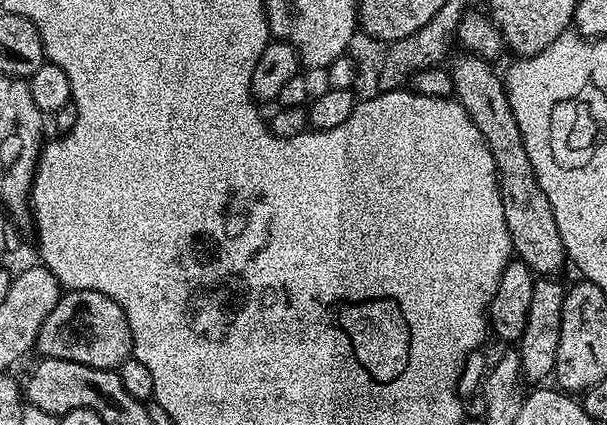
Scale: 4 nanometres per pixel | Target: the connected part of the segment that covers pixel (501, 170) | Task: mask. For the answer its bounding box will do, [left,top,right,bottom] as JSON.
[450,52,566,275]

